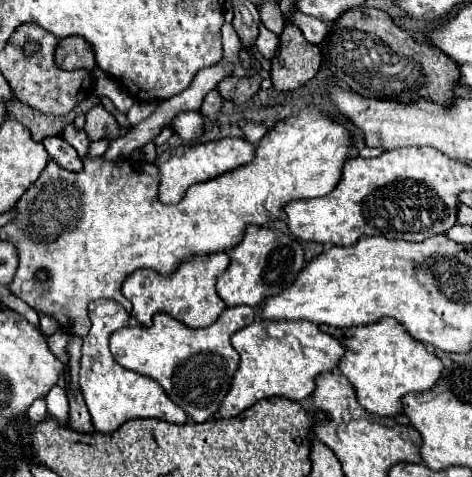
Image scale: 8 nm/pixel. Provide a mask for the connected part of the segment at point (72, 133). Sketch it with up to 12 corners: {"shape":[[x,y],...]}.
{"shape":[[70,124],[62,138],[76,148],[78,156],[86,156],[90,140],[84,130]]}

